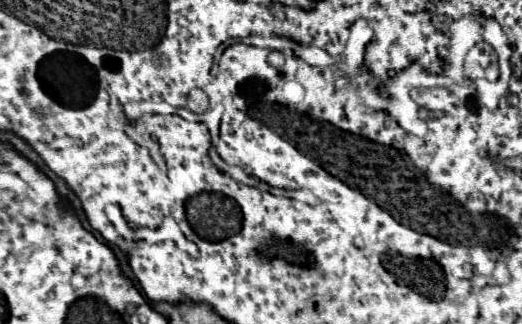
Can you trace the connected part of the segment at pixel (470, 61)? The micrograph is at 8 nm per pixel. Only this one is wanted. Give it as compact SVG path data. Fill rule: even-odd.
M477 47L471 49L465 57L463 73L469 79L489 79L497 81L499 79L499 69L497 69L497 57L495 53L477 53Z

